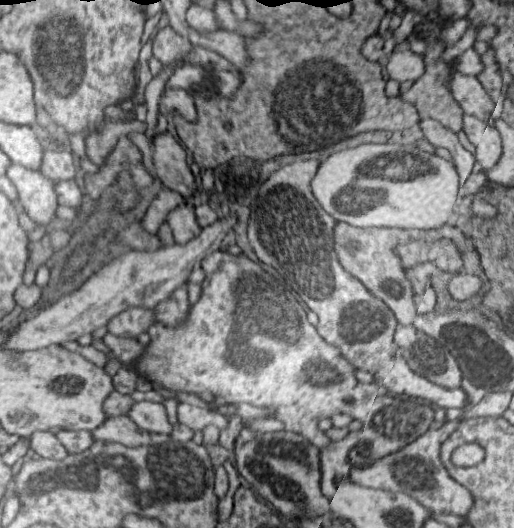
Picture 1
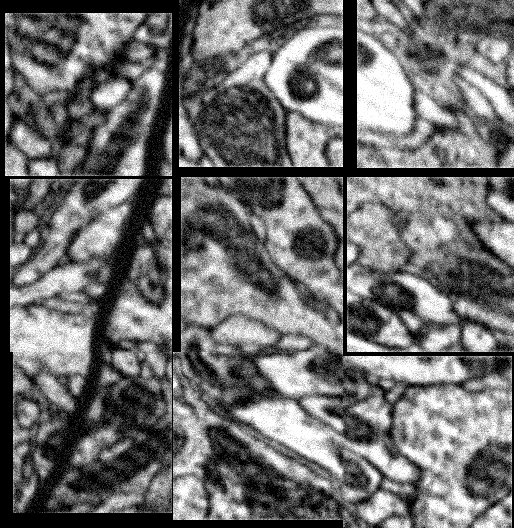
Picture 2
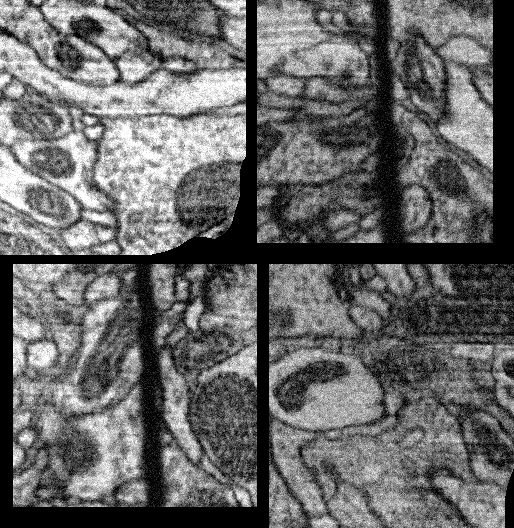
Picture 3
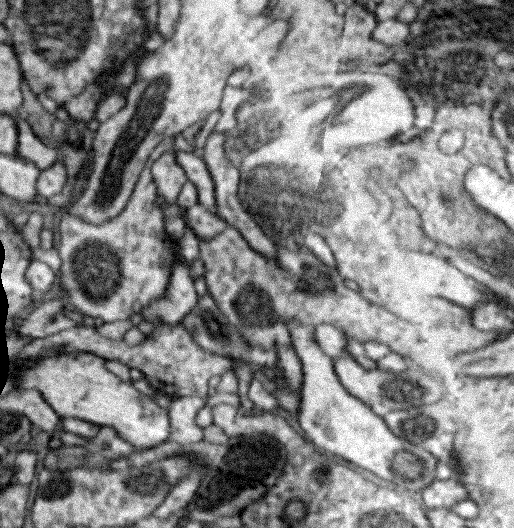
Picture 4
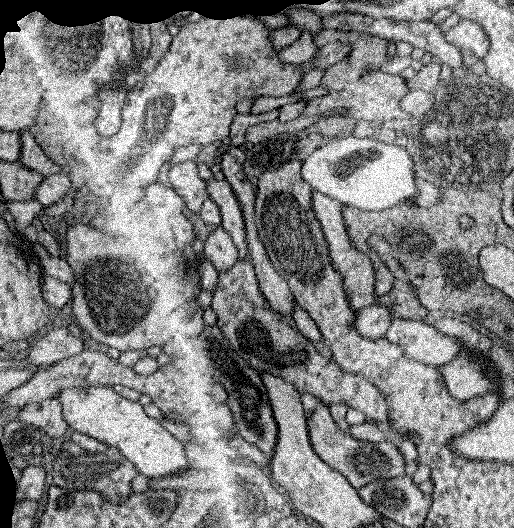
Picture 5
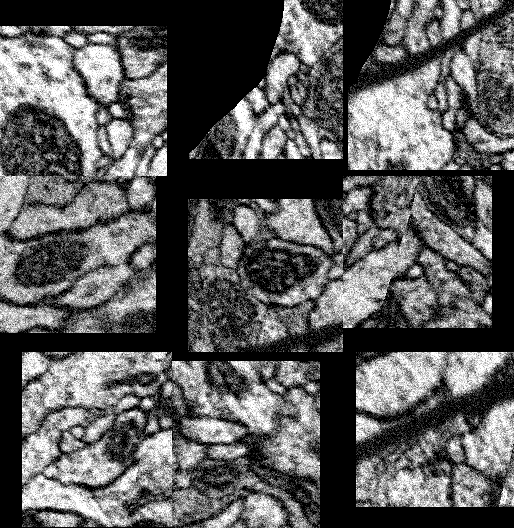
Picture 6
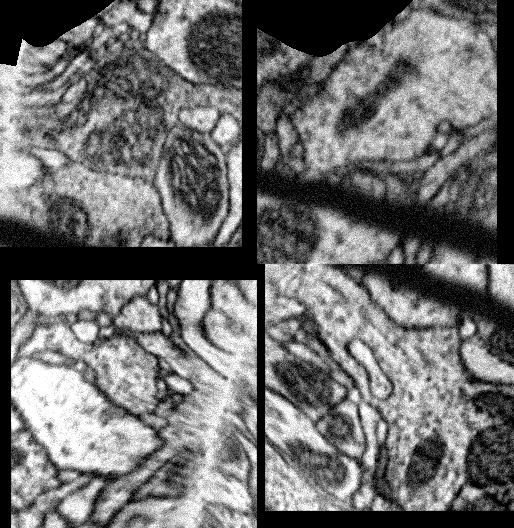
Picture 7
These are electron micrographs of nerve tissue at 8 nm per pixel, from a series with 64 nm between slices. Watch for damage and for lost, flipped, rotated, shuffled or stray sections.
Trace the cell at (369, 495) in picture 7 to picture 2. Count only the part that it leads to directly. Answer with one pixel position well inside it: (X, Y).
(384, 504)

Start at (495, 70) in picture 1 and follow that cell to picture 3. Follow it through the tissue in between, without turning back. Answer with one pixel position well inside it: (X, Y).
(419, 273)

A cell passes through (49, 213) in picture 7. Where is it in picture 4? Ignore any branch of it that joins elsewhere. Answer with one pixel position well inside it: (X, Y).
(432, 184)

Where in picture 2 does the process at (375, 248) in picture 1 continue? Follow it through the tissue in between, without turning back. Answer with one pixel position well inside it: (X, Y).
(306, 141)

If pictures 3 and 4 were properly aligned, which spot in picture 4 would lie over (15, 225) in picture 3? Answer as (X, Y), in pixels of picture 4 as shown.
(384, 497)

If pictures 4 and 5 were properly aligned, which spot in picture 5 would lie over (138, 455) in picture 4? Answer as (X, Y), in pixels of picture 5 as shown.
(147, 475)

